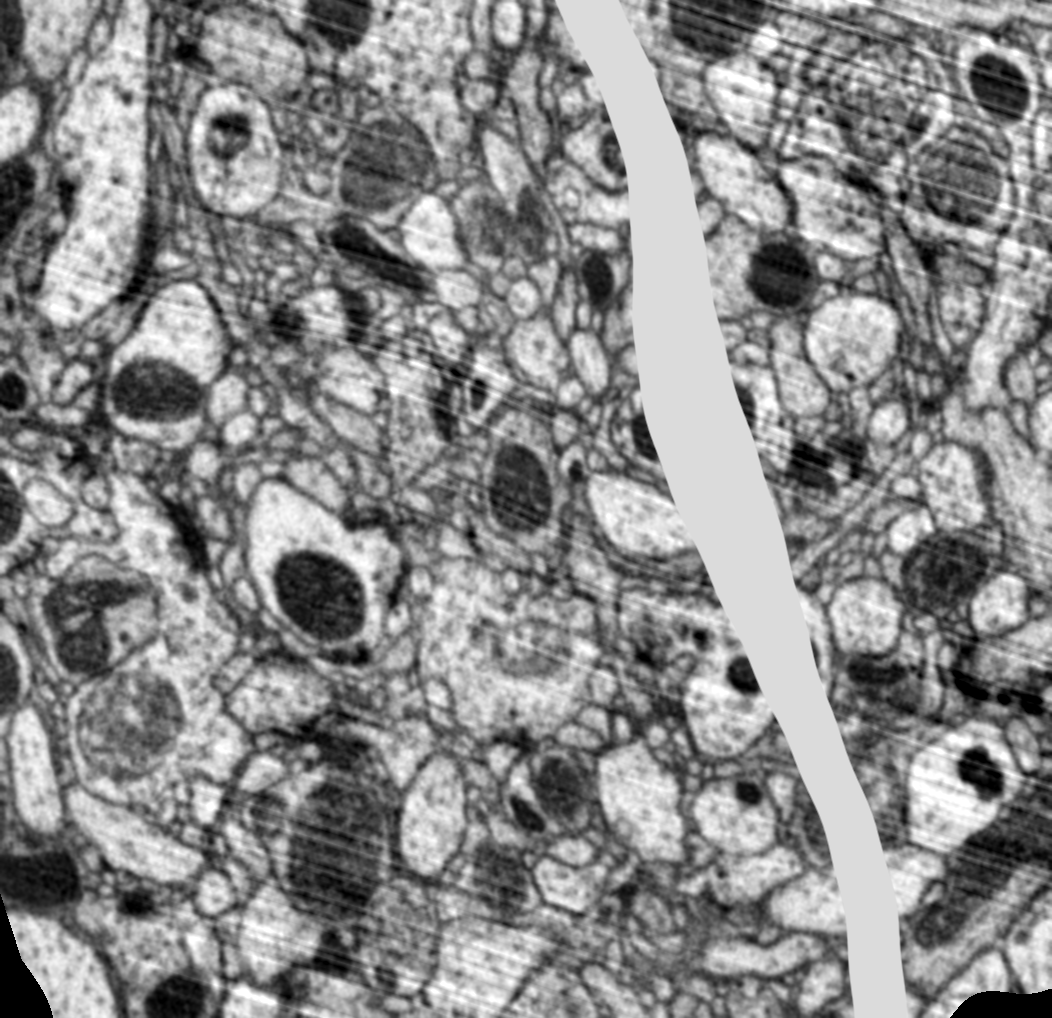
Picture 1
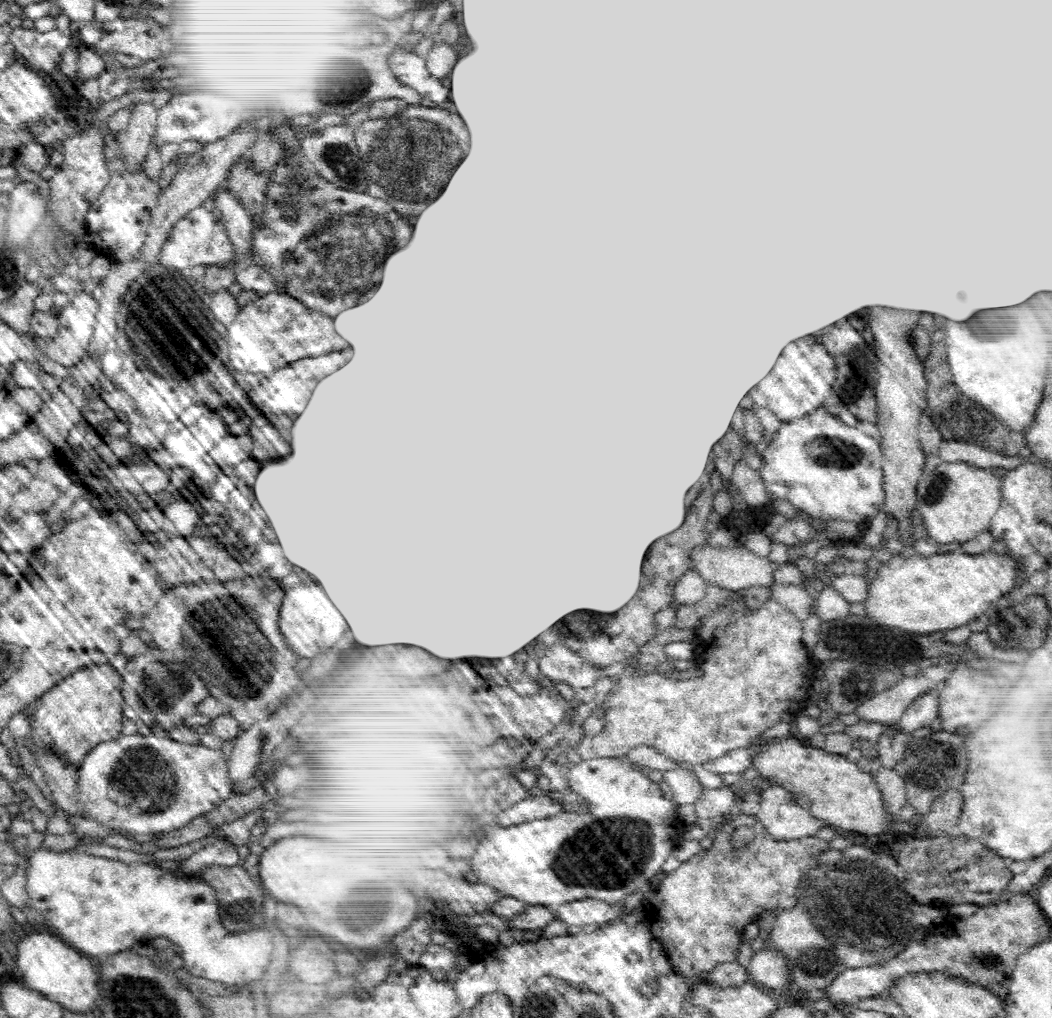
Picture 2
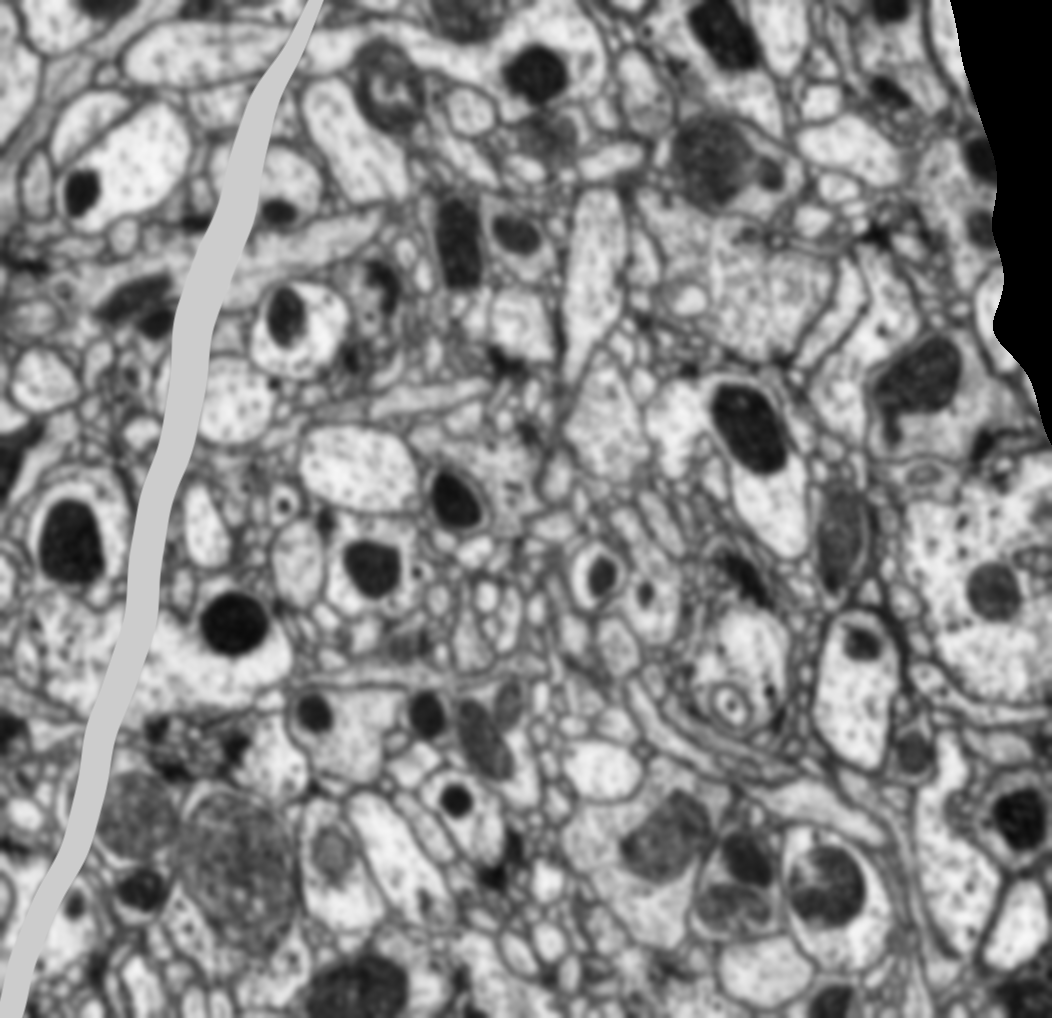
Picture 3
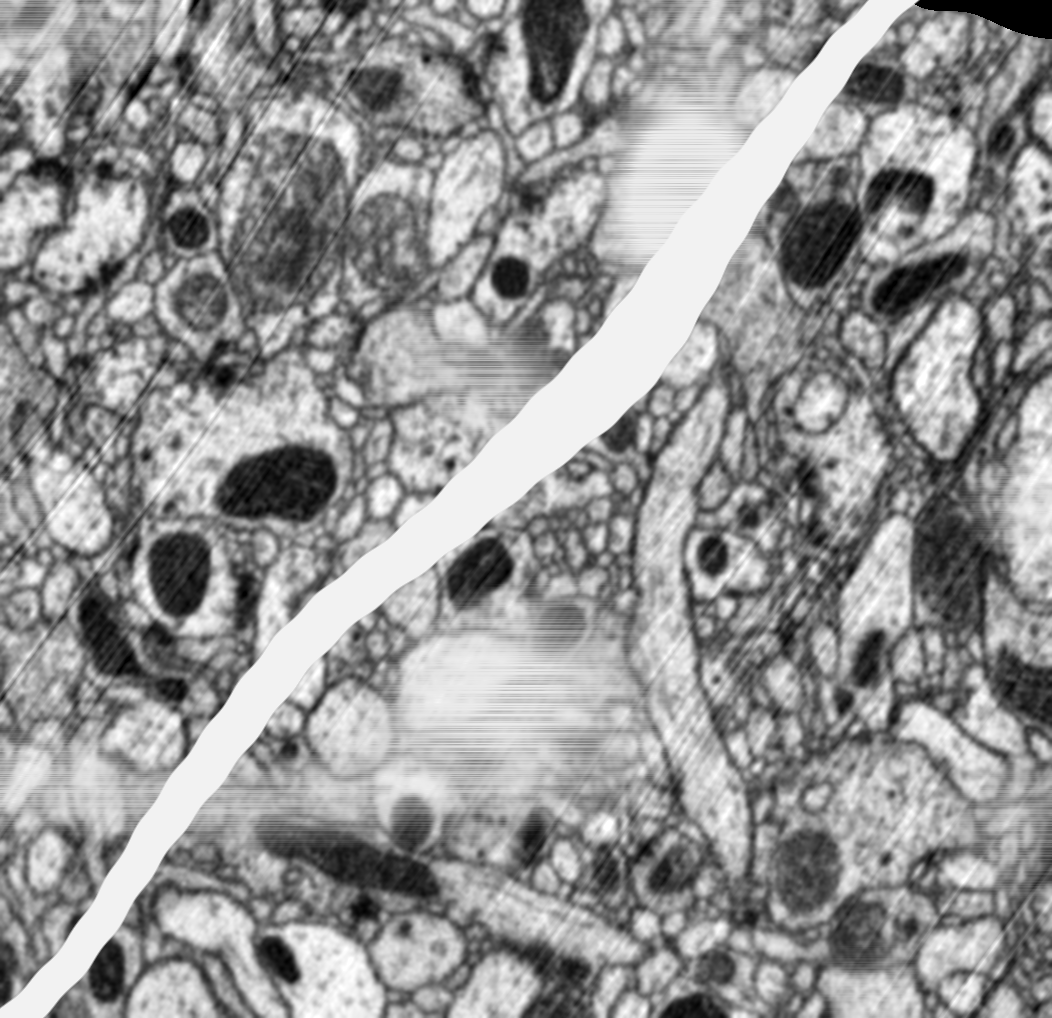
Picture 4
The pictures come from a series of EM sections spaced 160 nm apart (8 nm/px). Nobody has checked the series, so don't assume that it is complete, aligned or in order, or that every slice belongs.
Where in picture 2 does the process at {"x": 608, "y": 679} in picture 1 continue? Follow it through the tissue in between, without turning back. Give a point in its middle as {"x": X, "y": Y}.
{"x": 793, "y": 597}

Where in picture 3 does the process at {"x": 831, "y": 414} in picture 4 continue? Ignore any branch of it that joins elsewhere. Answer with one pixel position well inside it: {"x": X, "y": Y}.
{"x": 729, "y": 704}

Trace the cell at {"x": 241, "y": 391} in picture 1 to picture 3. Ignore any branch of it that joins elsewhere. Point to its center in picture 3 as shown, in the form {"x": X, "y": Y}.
{"x": 842, "y": 538}

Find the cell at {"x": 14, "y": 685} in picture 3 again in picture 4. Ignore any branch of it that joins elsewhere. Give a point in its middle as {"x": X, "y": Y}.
{"x": 104, "y": 427}

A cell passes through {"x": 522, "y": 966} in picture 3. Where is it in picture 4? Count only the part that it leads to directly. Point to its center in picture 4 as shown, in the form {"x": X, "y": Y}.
{"x": 537, "y": 141}

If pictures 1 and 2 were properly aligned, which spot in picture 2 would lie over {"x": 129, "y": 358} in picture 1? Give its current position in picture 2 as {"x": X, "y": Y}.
{"x": 330, "y": 922}

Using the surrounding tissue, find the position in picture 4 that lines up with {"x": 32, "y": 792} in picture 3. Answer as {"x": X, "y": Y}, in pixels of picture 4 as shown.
{"x": 130, "y": 331}

